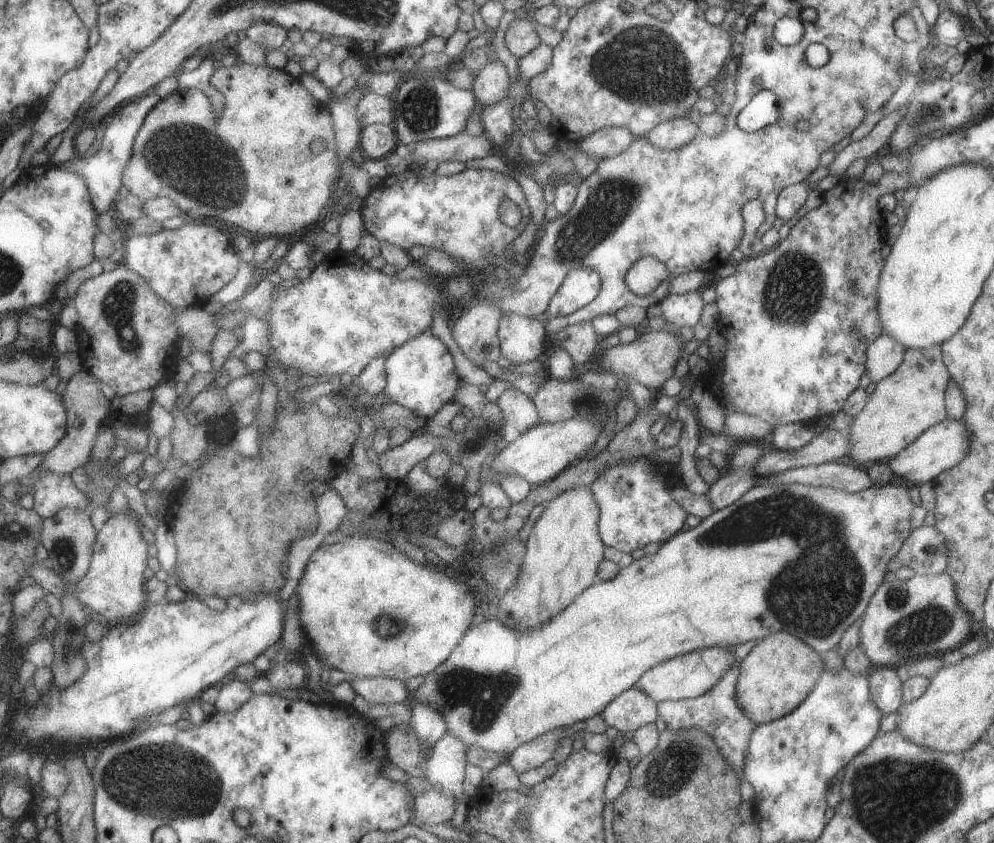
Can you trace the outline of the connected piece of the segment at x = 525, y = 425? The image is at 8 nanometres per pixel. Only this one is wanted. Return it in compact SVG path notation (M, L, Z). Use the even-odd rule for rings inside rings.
M517 387L507 389L498 400L507 423L514 426L520 434L539 423L533 401Z

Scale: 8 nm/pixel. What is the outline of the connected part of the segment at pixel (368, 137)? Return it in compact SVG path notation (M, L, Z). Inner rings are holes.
M377 123L362 129L359 146L365 157L380 160L393 153L398 144L395 127Z

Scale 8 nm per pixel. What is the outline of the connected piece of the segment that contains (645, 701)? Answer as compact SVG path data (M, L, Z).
M633 686L618 694L611 702L608 702L600 715L606 726L612 726L615 730L619 730L621 734L626 734L627 732L634 732L640 726L648 725L649 723L654 724L658 712L656 711L656 702L643 691Z

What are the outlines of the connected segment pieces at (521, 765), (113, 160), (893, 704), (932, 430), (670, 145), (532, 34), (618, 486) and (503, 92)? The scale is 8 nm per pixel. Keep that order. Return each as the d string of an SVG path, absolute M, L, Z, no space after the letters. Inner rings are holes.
M553 729L542 733L514 750L511 753L509 763L517 774L523 774L526 770L537 768L545 760L551 758L553 749L558 745L557 741L561 737L565 737L562 729Z
M154 89L143 95L141 98L131 101L122 109L119 109L112 116L108 123L107 130L103 136L100 150L93 156L84 156L75 154L68 161L61 163L59 166L49 161L47 165L59 167L66 171L73 171L87 181L92 194L92 201L99 213L109 213L114 210L113 204L119 196L121 186L124 186L123 177L124 170L130 163L132 154L134 153L134 144L138 132L141 130L147 115L162 101L162 96Z
M877 667L869 672L868 691L871 702L882 716L896 712L902 703L902 684L895 668Z
M945 417L941 422L923 431L911 444L900 450L893 458L887 460L888 469L892 474L915 482L918 486L932 481L944 470L955 466L970 449L970 438L963 419L955 420Z
M681 117L657 123L645 137L655 148L670 151L691 142L698 132L695 123L687 117Z
M515 18L508 26L505 33L505 45L518 59L531 52L539 43L539 37L535 30L535 22L527 18Z
M625 459L606 469L589 486L599 509L598 533L613 553L631 553L649 542L664 543L685 528L685 511L671 499L663 475L650 460Z
M501 61L490 62L477 75L473 92L484 106L494 105L505 100L511 90L511 78Z

